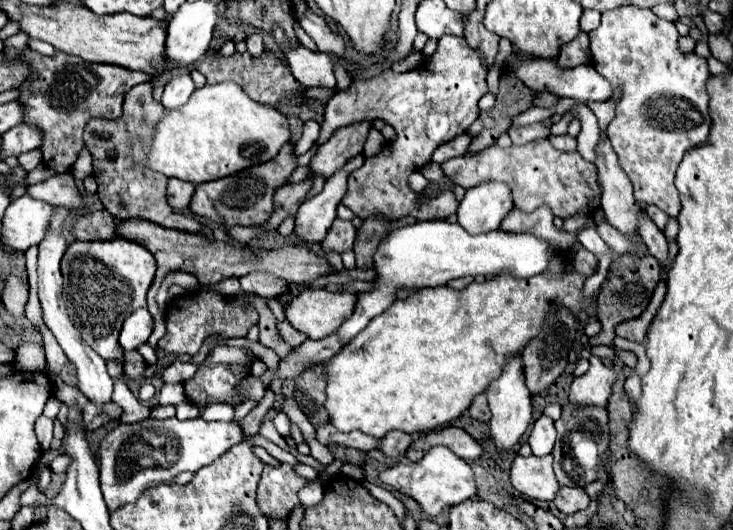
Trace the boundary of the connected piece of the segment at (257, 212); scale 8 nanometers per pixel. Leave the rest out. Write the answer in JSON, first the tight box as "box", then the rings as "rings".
{"box":[189,144,297,226],"rings":[[[285,144],[281,148],[279,156],[267,164],[259,164],[259,166],[253,166],[239,174],[219,178],[213,182],[197,184],[189,210],[197,216],[209,218],[211,222],[217,222],[223,226],[259,226],[259,224],[263,224],[273,212],[273,192],[279,186],[283,186],[285,178],[297,168],[295,160],[291,156],[291,150],[293,150],[293,146]]]}

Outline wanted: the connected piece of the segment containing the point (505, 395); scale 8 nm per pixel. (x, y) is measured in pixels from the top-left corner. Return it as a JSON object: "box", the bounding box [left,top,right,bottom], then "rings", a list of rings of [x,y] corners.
{"box":[485,354,531,450],"rings":[[[519,354],[509,358],[507,366],[503,368],[503,374],[497,380],[493,380],[485,392],[487,400],[489,400],[489,408],[491,408],[489,436],[499,450],[513,448],[531,422],[531,396],[523,384],[523,370],[521,368],[523,368],[523,364],[521,364]]]}

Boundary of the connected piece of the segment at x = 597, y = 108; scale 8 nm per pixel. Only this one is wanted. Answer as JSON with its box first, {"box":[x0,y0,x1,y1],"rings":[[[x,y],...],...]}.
{"box":[585,88,622,130],"rings":[[[619,88],[612,100],[607,100],[607,102],[585,102],[585,104],[593,110],[593,114],[597,116],[597,120],[599,120],[599,128],[601,128],[601,130],[607,130],[609,122],[613,120],[613,112],[615,112],[615,107],[619,96],[621,96],[621,91],[622,88]]]}

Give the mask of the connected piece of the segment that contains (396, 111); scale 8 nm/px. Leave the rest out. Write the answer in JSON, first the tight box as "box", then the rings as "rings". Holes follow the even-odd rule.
{"box":[317,35,487,220],"rings":[[[444,35],[439,38],[437,50],[429,64],[403,74],[387,68],[367,80],[353,80],[347,90],[339,90],[325,108],[325,120],[321,124],[317,144],[329,140],[339,126],[349,126],[363,120],[373,122],[381,118],[397,132],[397,140],[391,147],[384,147],[379,154],[366,157],[362,167],[349,174],[349,188],[343,196],[343,204],[363,220],[367,216],[383,216],[387,220],[407,216],[415,220],[445,220],[455,214],[459,202],[453,191],[439,192],[431,198],[423,198],[421,202],[421,194],[411,190],[407,178],[431,160],[431,154],[439,144],[465,134],[475,122],[479,116],[477,102],[483,94],[487,94],[485,78],[487,68],[479,56],[467,48],[465,39]],[[386,150],[389,153],[385,153]]]}

